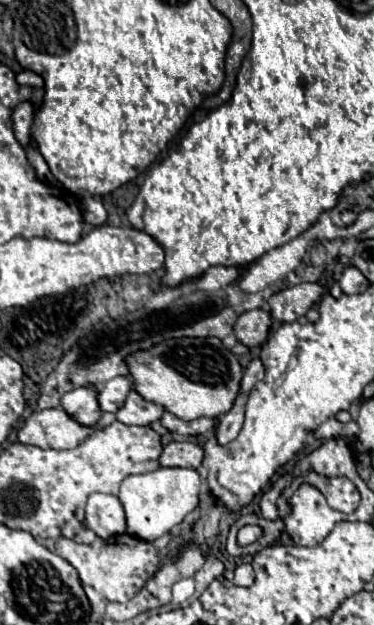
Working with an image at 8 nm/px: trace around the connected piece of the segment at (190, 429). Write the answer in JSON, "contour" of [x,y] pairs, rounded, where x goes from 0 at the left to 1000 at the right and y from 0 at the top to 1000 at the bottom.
{"contour":[[[444,658],[439,667],[433,667],[433,680],[449,683],[455,690],[465,690],[465,693],[508,696],[508,699],[551,696],[551,693],[572,690],[572,670],[535,667],[535,670],[519,670],[519,674],[487,674],[487,670],[476,670],[471,664],[460,664],[460,661],[449,661],[449,658]]]}

